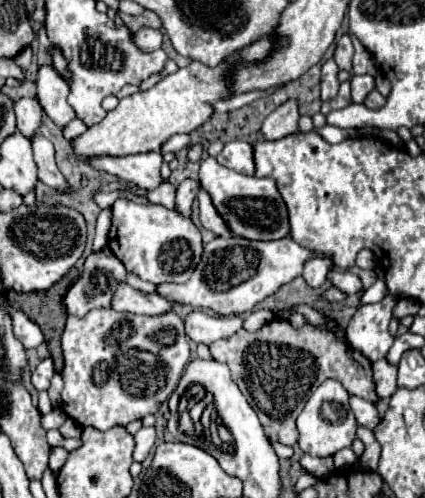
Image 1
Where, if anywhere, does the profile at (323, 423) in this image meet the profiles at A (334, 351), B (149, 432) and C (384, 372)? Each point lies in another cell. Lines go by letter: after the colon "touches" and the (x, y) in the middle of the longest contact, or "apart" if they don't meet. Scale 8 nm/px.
A: touches (309, 398)
B: apart
C: apart

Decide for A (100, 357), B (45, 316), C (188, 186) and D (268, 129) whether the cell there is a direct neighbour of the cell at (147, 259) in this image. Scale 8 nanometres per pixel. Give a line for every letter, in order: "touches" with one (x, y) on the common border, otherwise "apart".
A: apart
B: apart
C: touches (181, 213)
D: apart

